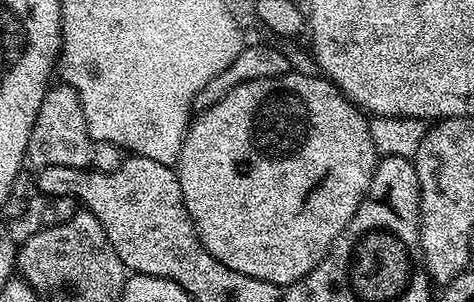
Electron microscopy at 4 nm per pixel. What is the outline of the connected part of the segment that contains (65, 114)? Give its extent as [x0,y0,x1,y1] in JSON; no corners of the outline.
[25,82,89,170]

